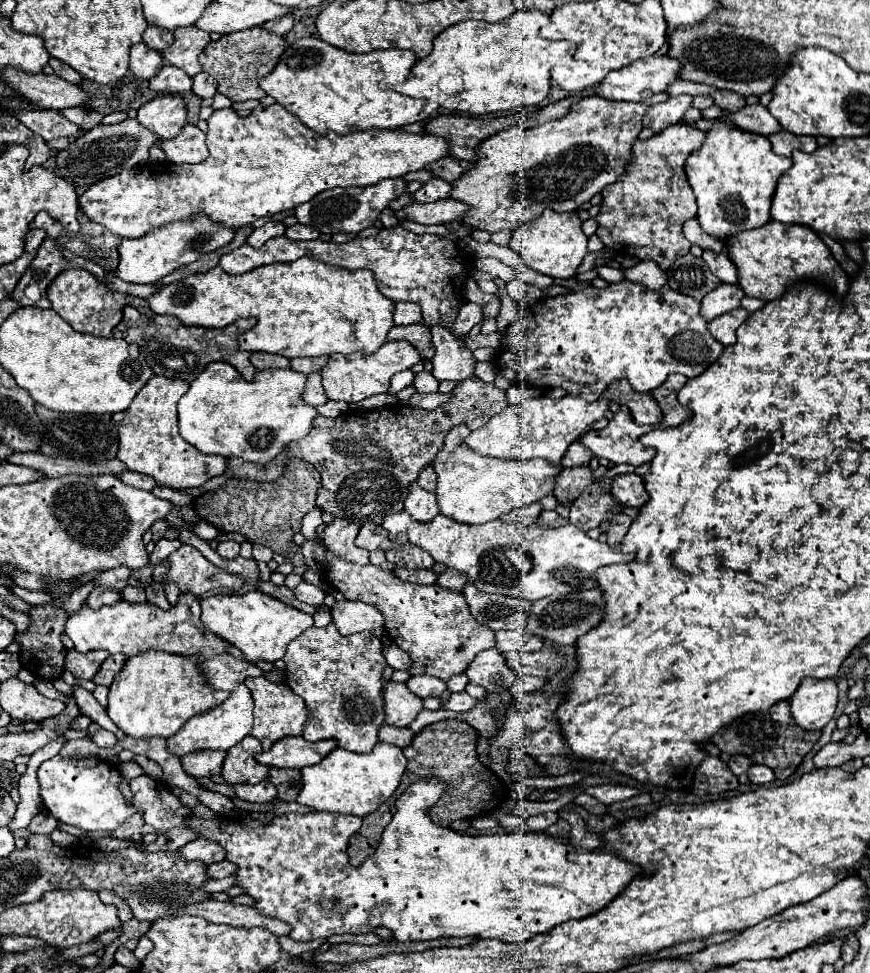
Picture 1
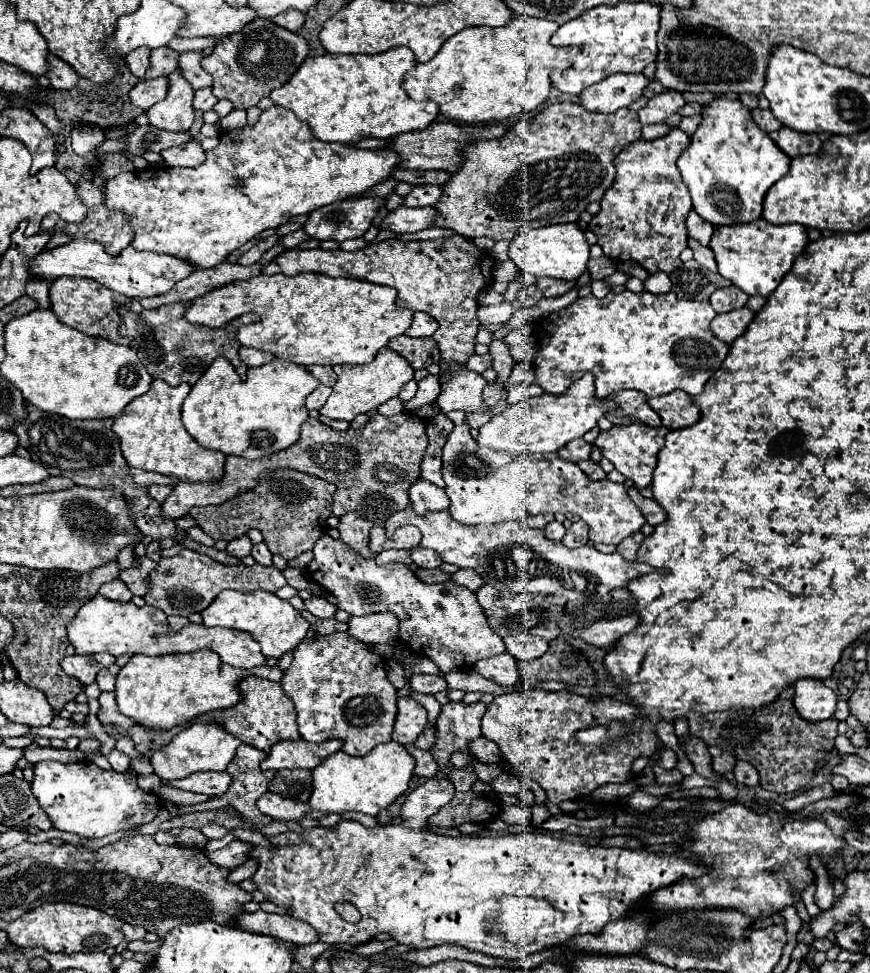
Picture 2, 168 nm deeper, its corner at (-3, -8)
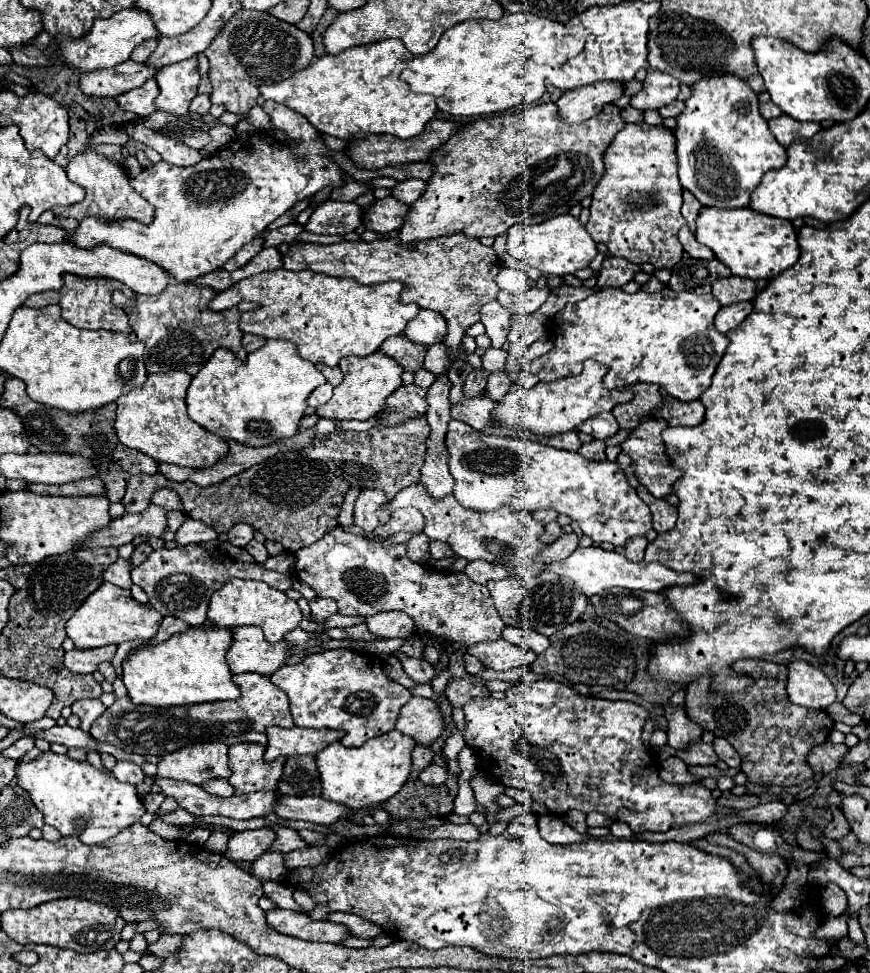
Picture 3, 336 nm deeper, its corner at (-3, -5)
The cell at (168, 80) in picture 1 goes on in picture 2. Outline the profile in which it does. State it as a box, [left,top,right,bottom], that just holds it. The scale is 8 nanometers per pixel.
[130,79,168,111]

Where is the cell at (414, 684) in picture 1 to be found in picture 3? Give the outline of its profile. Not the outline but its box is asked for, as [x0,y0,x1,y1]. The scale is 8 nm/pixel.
[398,654,436,684]

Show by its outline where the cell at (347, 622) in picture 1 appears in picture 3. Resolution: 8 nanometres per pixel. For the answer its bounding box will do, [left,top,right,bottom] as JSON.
[366,612,414,638]

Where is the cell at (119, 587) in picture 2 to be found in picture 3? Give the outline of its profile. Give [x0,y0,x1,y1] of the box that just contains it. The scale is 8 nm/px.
[104,558,132,590]

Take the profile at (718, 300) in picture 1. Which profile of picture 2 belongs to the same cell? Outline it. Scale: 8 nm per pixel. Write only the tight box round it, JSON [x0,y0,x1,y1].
[710,285,750,313]

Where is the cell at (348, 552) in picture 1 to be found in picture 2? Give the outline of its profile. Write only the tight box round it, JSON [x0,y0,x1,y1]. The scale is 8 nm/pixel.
[340,513,376,559]

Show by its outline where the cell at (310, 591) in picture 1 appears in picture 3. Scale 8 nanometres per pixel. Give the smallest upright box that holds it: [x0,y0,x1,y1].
[310,596,338,622]

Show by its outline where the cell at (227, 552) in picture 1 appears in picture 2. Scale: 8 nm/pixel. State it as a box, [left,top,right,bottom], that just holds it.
[226,535,252,559]

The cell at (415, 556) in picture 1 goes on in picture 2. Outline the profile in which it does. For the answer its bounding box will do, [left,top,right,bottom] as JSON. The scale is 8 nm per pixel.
[410,547,444,569]

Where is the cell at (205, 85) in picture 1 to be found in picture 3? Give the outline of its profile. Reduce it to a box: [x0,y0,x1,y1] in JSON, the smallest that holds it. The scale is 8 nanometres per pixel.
[190,94,212,114]

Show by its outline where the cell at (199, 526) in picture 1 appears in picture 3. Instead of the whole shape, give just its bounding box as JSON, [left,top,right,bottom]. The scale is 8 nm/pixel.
[176,518,218,546]

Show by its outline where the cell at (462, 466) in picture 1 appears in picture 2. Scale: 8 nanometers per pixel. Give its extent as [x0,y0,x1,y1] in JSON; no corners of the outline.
[442,411,646,545]

